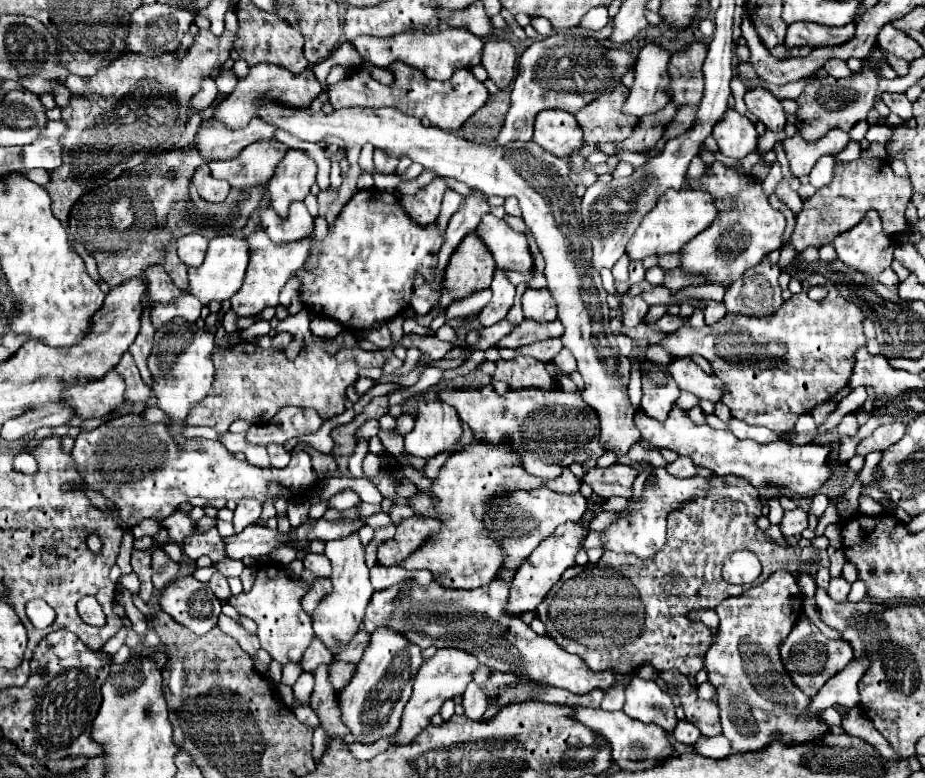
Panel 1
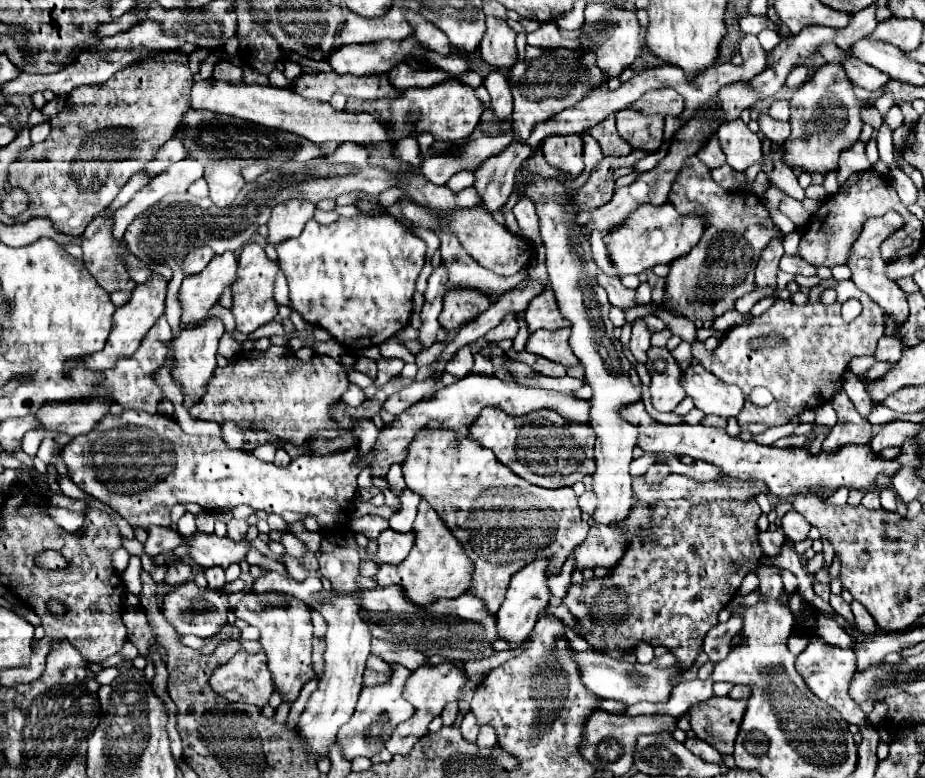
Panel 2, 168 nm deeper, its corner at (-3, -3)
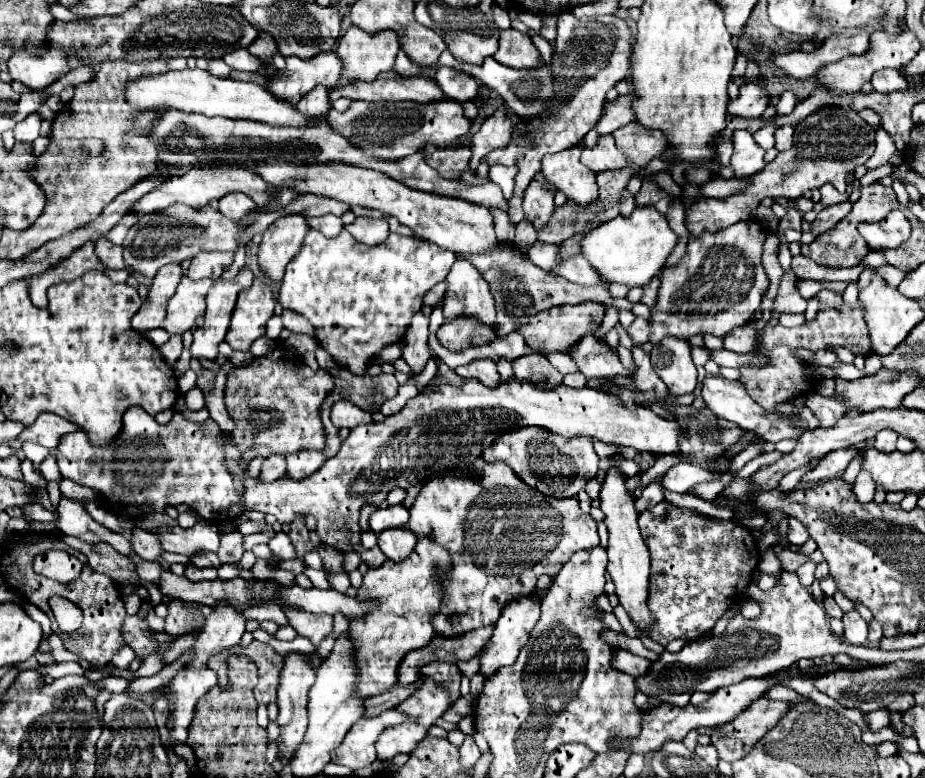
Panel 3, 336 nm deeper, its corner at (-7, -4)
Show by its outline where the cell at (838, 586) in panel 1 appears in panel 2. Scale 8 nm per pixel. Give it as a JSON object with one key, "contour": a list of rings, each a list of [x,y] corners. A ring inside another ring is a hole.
{"contour":[[[832,595],[830,597],[830,605],[832,605],[832,609],[836,611],[836,615],[840,615],[846,623],[854,623],[854,615],[852,615],[852,609],[850,609],[850,605],[840,597],[840,595]]]}

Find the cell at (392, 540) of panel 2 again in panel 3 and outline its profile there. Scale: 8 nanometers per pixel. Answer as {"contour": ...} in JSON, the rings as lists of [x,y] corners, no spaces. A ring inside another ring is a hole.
{"contour":[[[390,528],[390,530],[380,532],[378,536],[380,550],[386,554],[388,560],[394,560],[394,562],[408,558],[414,544],[416,544],[414,532],[404,530],[404,528]]]}

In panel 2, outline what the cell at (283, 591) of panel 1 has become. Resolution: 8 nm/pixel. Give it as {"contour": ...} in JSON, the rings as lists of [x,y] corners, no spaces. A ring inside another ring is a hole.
{"contour":[[[246,593],[238,601],[234,613],[238,619],[244,619],[246,623],[260,629],[260,643],[268,655],[268,669],[272,673],[274,691],[280,693],[284,703],[292,705],[298,699],[302,687],[316,677],[316,673],[312,669],[312,661],[310,661],[310,653],[312,653],[310,613],[312,613],[312,609],[298,599],[292,599],[290,607],[286,607],[286,609],[284,607],[262,607],[260,603],[256,603],[254,595]]]}

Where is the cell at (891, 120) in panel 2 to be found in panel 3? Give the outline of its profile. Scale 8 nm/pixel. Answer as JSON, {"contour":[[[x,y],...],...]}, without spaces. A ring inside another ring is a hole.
{"contour":[[[880,128],[880,130],[876,130],[876,152],[866,162],[866,166],[868,168],[878,168],[882,164],[888,164],[888,160],[894,152],[896,152],[896,146],[894,146],[890,134],[884,128]]]}

